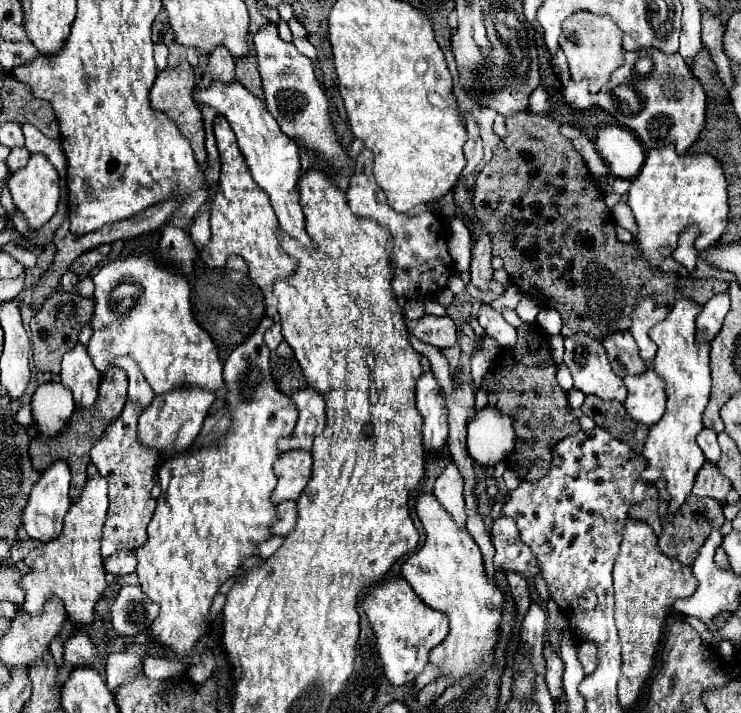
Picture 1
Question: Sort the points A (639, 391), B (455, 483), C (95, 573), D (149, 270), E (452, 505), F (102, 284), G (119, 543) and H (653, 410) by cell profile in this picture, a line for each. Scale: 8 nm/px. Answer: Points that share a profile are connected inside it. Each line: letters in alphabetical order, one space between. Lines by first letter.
A H
B E
C
D F
G

